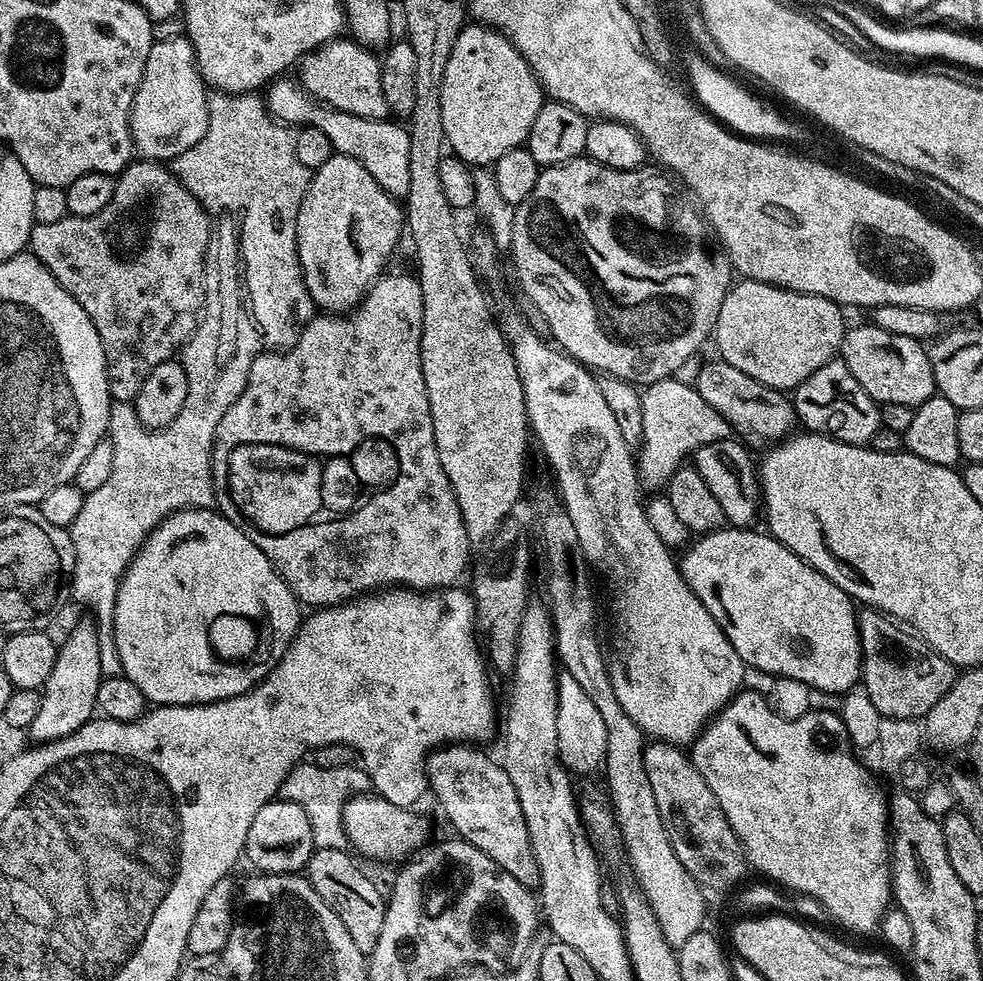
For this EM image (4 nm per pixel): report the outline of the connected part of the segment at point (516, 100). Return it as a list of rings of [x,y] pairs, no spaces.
[[[479,22],[465,23],[464,29],[458,34],[458,42],[454,42],[454,50],[450,54],[450,62],[446,62],[446,74],[442,77],[442,130],[447,147],[459,160],[466,161],[469,166],[492,166],[495,165],[502,154],[521,147],[527,141],[530,134],[530,126],[534,126],[534,118],[538,118],[538,110],[546,103],[546,93],[538,77],[532,73],[531,66],[526,62],[524,55],[514,47],[512,41],[503,32],[488,27]]]

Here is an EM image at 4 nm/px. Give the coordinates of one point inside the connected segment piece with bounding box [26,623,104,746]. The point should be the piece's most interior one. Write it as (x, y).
(68, 699)

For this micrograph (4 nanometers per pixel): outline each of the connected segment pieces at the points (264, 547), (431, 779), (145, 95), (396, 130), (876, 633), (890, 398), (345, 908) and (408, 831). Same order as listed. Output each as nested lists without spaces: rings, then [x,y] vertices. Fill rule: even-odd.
[[[385,274],[369,289],[351,318],[333,318],[320,314],[308,321],[298,342],[283,352],[263,352],[250,366],[250,374],[242,394],[226,410],[218,422],[216,441],[212,447],[212,484],[216,487],[215,503],[230,522],[234,522],[266,554],[280,577],[288,583],[301,605],[331,606],[352,602],[377,590],[403,586],[408,590],[447,590],[457,583],[468,564],[470,545],[466,526],[450,478],[438,462],[434,442],[434,422],[430,418],[430,398],[426,398],[426,382],[422,378],[422,286],[415,275]]]
[[[452,742],[447,746],[441,746],[428,753],[428,758],[424,762],[424,774],[428,777],[428,787],[430,789],[431,795],[436,795],[436,800],[440,803],[440,808],[444,811],[444,816],[446,819],[452,823],[452,828],[459,839],[464,840],[466,843],[472,843],[474,847],[477,847],[478,850],[482,850],[483,854],[486,854],[487,857],[492,858],[494,862],[498,864],[501,868],[506,870],[506,873],[510,874],[511,877],[516,878],[522,886],[535,889],[538,884],[538,869],[536,866],[536,855],[534,850],[530,846],[530,838],[528,837],[528,831],[526,830],[526,822],[522,818],[522,806],[518,806],[518,794],[514,790],[514,782],[510,782],[510,774],[506,774],[503,763],[491,760],[484,752],[479,752],[479,747],[473,746],[468,742]]]
[[[187,35],[157,39],[132,103],[132,143],[143,159],[171,162],[206,134],[209,89],[196,67],[196,51]]]
[[[277,78],[267,85],[266,107],[273,120],[279,120],[285,126],[307,126],[322,130],[322,134],[330,138],[333,153],[349,156],[366,166],[374,182],[378,182],[378,186],[392,196],[407,197],[410,190],[410,138],[403,123],[392,118],[362,118],[358,114],[332,108],[305,92],[295,79],[288,79]]]
[[[867,606],[856,617],[862,657],[862,690],[884,718],[920,720],[950,690],[958,669],[924,643],[915,632]]]
[[[865,322],[845,331],[838,356],[850,374],[858,378],[858,386],[862,386],[862,390],[866,390],[866,394],[870,394],[870,398],[879,405],[902,402],[915,406],[937,395],[927,347],[914,338],[890,334],[890,330],[882,330],[876,324]]]
[[[316,848],[306,865],[306,879],[314,886],[318,898],[322,898],[322,902],[326,902],[326,906],[330,906],[330,910],[334,910],[338,918],[342,918],[342,926],[346,926],[354,946],[358,946],[358,950],[366,954],[371,954],[378,942],[378,934],[382,934],[386,896],[383,891],[380,893],[379,886],[356,865],[355,859],[357,860],[357,857],[351,851],[343,848]]]
[[[361,794],[349,799],[344,806],[344,832],[348,835],[351,847],[361,857],[388,860],[391,856],[404,858],[423,849],[426,844],[424,839],[428,836],[428,824],[412,808],[399,808],[394,806],[394,802],[386,802],[375,794]]]

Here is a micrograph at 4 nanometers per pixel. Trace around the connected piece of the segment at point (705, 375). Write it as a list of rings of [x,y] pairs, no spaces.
[[[713,358],[698,372],[694,386],[710,406],[726,418],[729,427],[746,436],[758,434],[787,435],[796,424],[795,407],[791,401],[781,400],[783,393],[777,389],[767,388],[742,370],[719,358]]]

